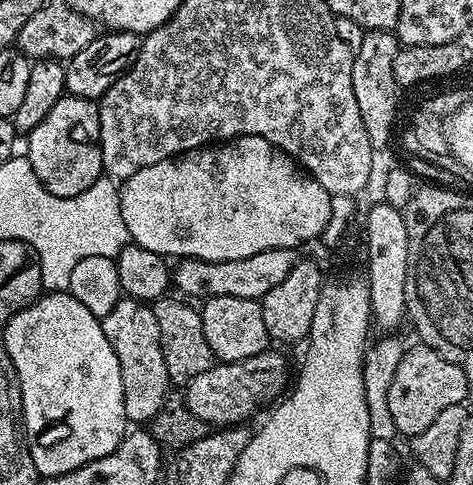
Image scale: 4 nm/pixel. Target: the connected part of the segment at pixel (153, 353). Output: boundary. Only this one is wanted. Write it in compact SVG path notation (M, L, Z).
M122 297L101 322L105 337L109 337L113 353L117 353L117 361L121 365L121 385L128 420L135 425L150 424L151 418L165 406L169 398L167 390L173 387L165 369L165 357L159 340L161 325L157 325L154 306L141 299Z

